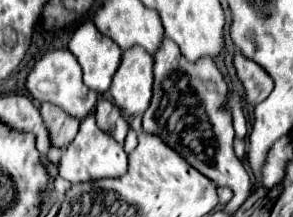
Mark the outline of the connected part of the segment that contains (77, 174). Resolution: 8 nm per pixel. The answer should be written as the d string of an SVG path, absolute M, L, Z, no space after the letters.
M90 113L78 129L76 139L68 145L68 149L62 153L60 159L60 177L64 177L66 181L74 183L84 183L84 181L96 181L96 179L106 179L106 177L122 177L126 173L128 161L126 161L126 153L124 147L120 143L116 143L108 133L102 133L96 127L94 115Z

